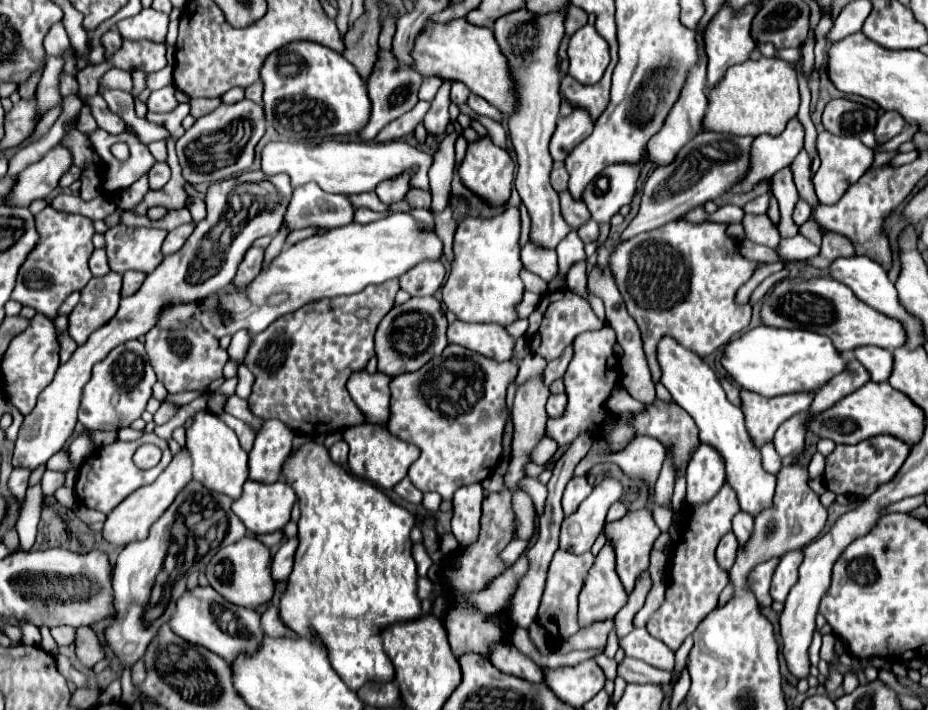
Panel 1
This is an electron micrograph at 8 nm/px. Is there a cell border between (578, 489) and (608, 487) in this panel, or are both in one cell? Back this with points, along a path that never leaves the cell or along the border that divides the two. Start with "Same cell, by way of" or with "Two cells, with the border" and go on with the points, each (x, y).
Two cells, with the border (564, 518), (568, 518), (577, 511), (581, 502), (589, 497), (593, 487)

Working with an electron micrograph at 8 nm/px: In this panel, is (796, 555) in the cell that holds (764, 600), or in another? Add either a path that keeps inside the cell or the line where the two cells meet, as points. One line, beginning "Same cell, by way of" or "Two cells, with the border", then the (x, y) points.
Two cells, with the border (774, 601), (772, 599), (772, 596), (770, 595), (770, 585), (772, 582), (774, 569), (777, 567), (778, 564), (778, 559)

